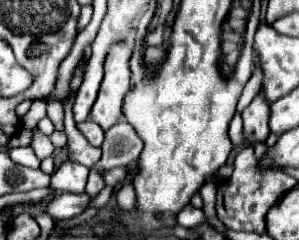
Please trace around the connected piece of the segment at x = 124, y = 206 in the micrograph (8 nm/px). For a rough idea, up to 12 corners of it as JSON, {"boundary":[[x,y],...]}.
{"boundary":[[125,182],[116,199],[122,210],[133,210],[136,195],[133,186]]}

